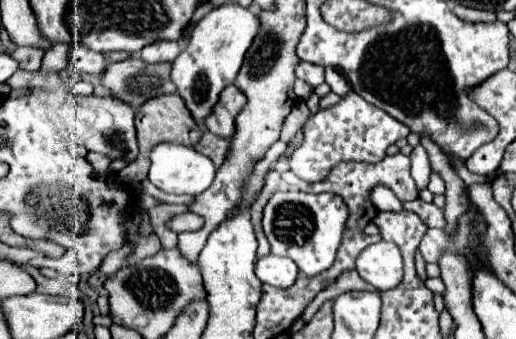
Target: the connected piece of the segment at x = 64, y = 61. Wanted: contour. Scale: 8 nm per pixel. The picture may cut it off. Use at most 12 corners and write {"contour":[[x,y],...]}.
{"contour":[[52,44],[42,60],[44,70],[68,66],[68,44]]}

